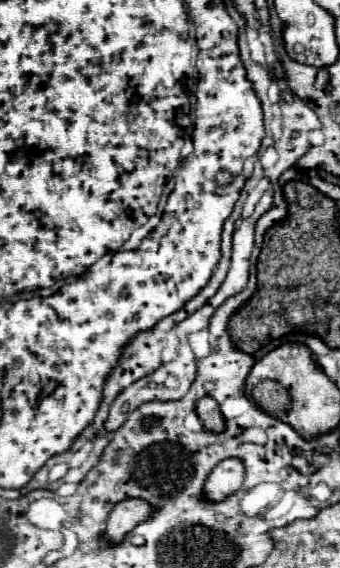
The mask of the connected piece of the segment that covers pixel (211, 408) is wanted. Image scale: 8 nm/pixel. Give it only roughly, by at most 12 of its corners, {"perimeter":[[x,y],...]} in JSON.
{"perimeter":[[212,397],[196,405],[206,431],[222,433],[224,417]]}

